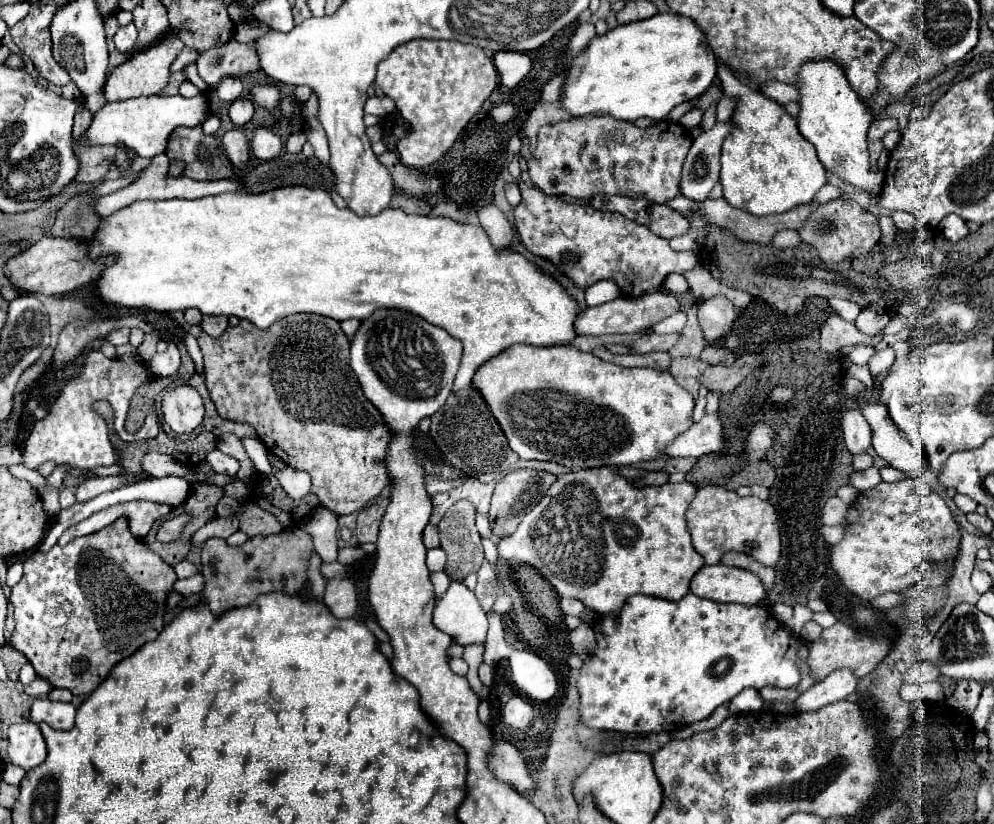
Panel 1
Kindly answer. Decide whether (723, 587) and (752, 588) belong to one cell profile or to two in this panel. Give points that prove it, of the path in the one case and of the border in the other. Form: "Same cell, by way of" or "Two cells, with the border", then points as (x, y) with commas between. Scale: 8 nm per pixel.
Same cell, by way of (737, 588)

